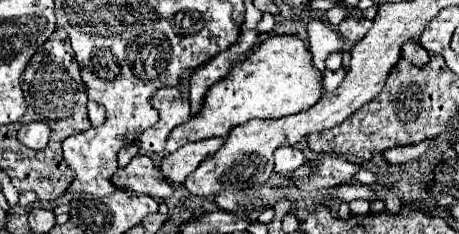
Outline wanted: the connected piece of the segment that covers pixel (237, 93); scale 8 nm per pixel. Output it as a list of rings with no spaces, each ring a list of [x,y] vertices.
[[[275,35],[265,39],[257,51],[253,51],[245,61],[237,63],[231,73],[211,85],[203,99],[201,111],[187,123],[177,125],[165,143],[165,151],[171,153],[185,143],[203,141],[209,137],[227,137],[227,133],[243,125],[249,119],[279,119],[313,107],[323,95],[321,73],[315,71],[311,63],[311,53],[299,37]]]

